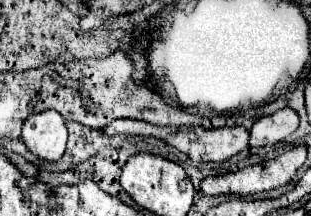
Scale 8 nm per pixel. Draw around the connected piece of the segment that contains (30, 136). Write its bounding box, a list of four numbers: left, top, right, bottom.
[22,109,68,161]

